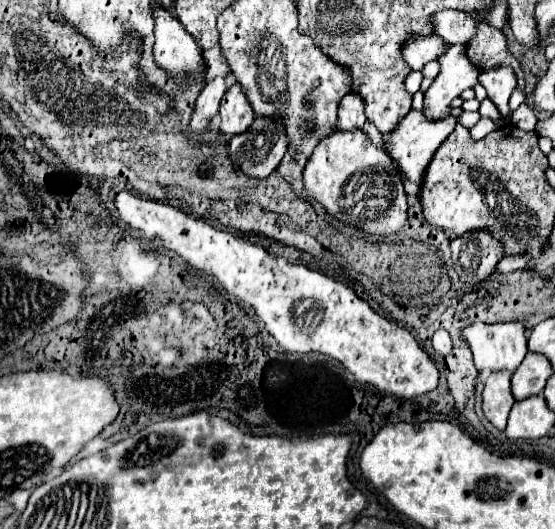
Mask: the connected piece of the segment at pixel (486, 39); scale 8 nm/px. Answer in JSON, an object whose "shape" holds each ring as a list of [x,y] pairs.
{"shape":[[[480,20],[476,24],[476,34],[466,44],[466,50],[468,60],[480,70],[488,70],[494,66],[512,66],[518,76],[518,86],[524,88],[524,70],[520,62],[510,54],[502,30],[496,30],[484,20]]]}

